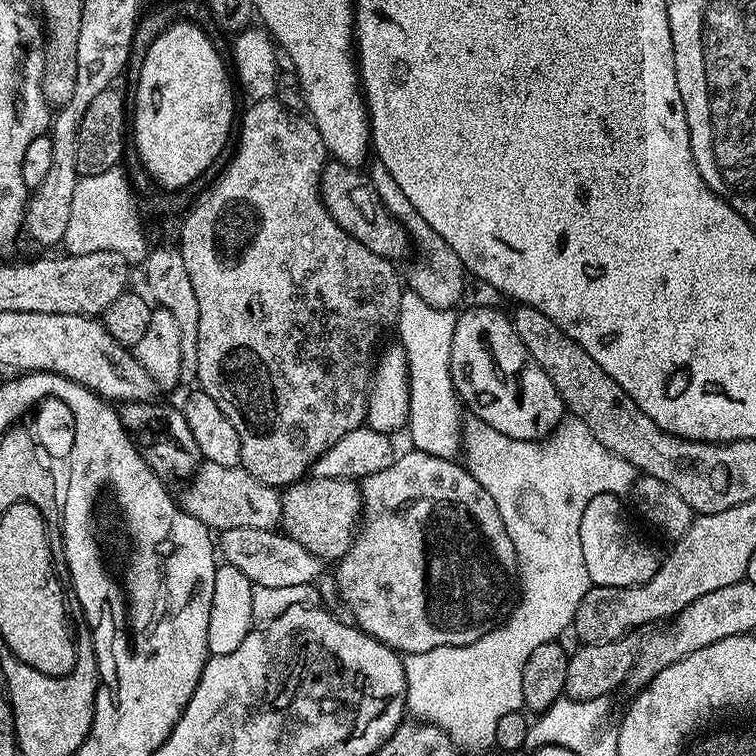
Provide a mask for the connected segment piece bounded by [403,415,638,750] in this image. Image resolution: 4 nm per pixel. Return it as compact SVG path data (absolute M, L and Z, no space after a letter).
M469 415L462 424L462 456L472 477L483 486L486 494L490 494L490 498L494 498L494 506L498 506L498 514L502 514L502 526L506 526L506 534L510 534L510 542L514 542L516 567L518 569L518 599L503 623L493 627L491 632L488 632L474 642L463 644L462 646L438 646L434 650L426 650L422 654L405 655L403 662L404 669L406 670L406 682L408 683L408 702L406 708L415 719L426 724L438 726L461 750L488 747L491 749L496 739L498 721L504 715L511 712L519 712L524 708L524 699L522 698L522 666L526 666L526 658L530 658L530 654L537 646L542 646L542 642L559 641L561 639L560 635L567 628L569 631L573 627L578 606L582 602L582 598L586 598L588 589L593 587L590 574L586 574L586 558L582 558L582 538L580 537L582 514L586 510L590 498L594 498L598 494L606 494L607 492L618 497L631 493L638 479L638 473L636 468L626 458L618 458L610 450L606 450L606 446L602 446L602 442L598 442L598 438L594 438L594 434L590 434L590 426L586 426L586 422L575 418L561 420L560 425L552 431L552 435L546 436L542 440L515 440L498 430L494 430L494 426L482 422L476 416Z

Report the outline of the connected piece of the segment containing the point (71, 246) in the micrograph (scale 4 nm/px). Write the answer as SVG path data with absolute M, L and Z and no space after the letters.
M121 165L111 167L102 174L80 176L72 195L72 208L63 238L63 247L69 255L117 253L130 264L147 259L150 244L148 234L136 210L134 196Z

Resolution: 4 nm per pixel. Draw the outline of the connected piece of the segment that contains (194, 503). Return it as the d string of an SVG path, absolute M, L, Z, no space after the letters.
M204 460L185 488L188 489L178 496L180 507L210 530L224 532L239 527L266 530L275 529L280 524L281 493L269 484L258 482L258 478L254 478L254 474L247 472L243 466L231 468Z

